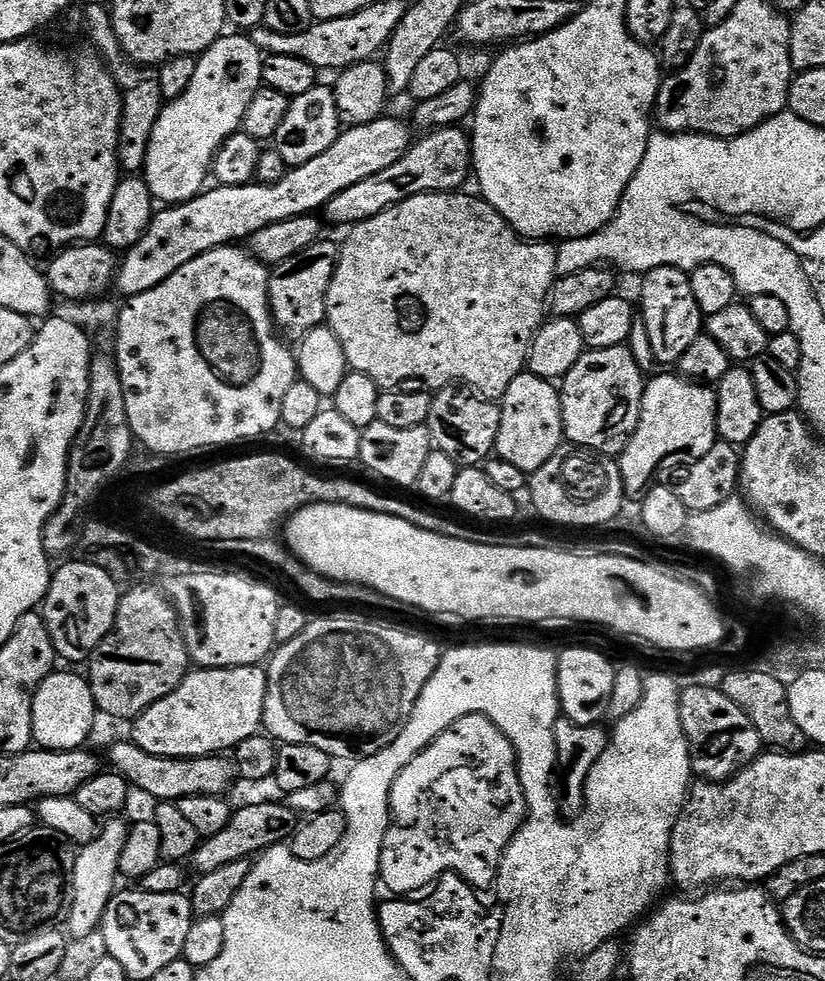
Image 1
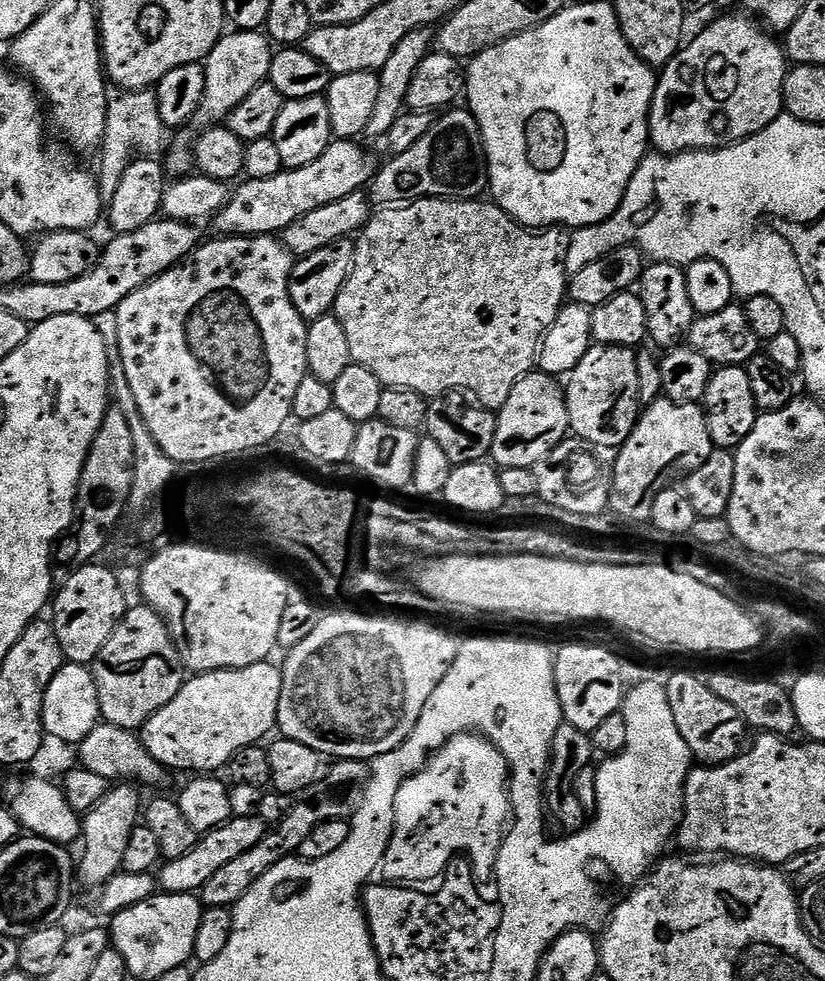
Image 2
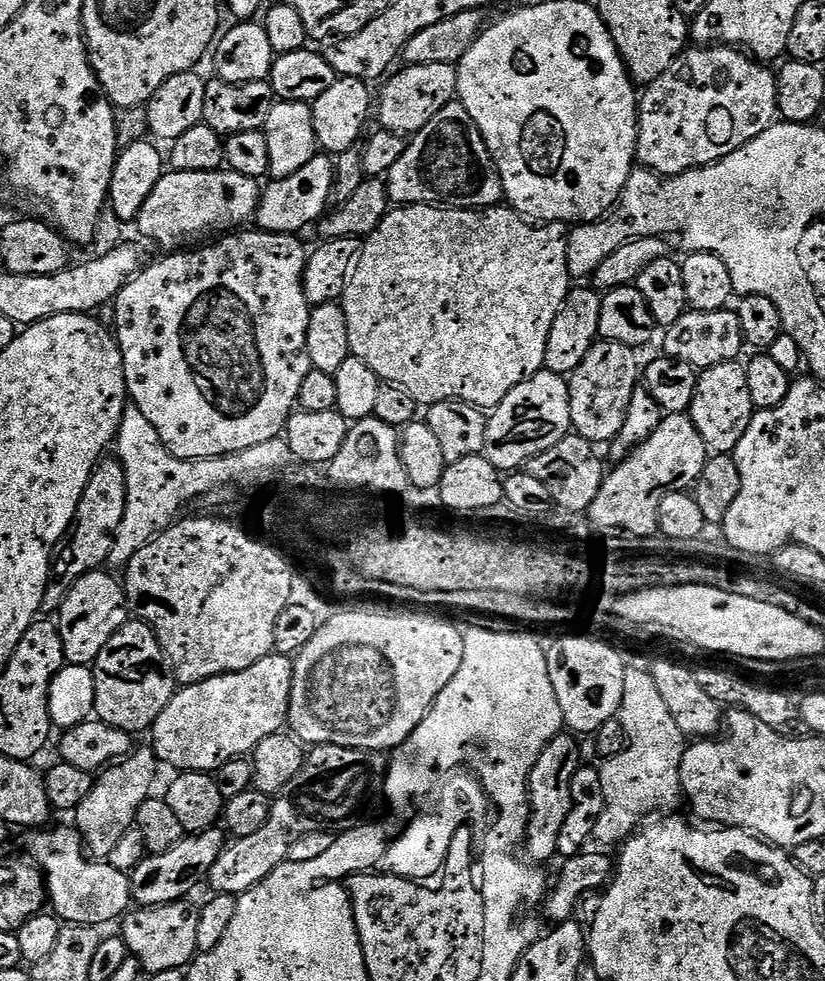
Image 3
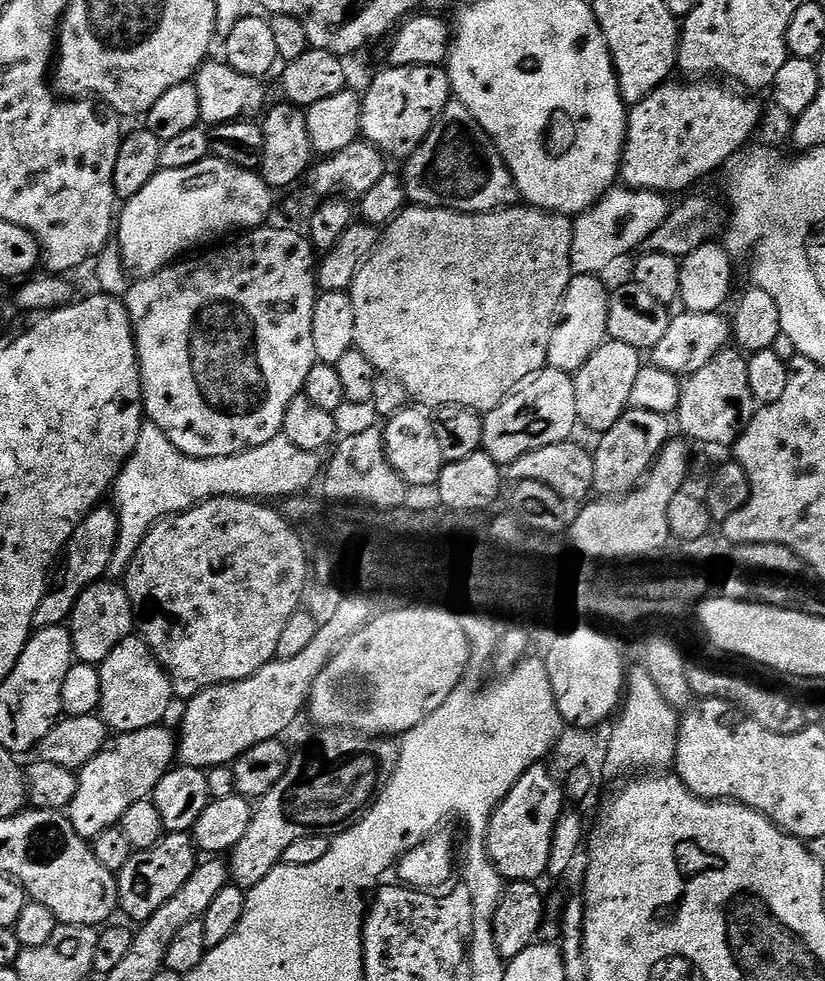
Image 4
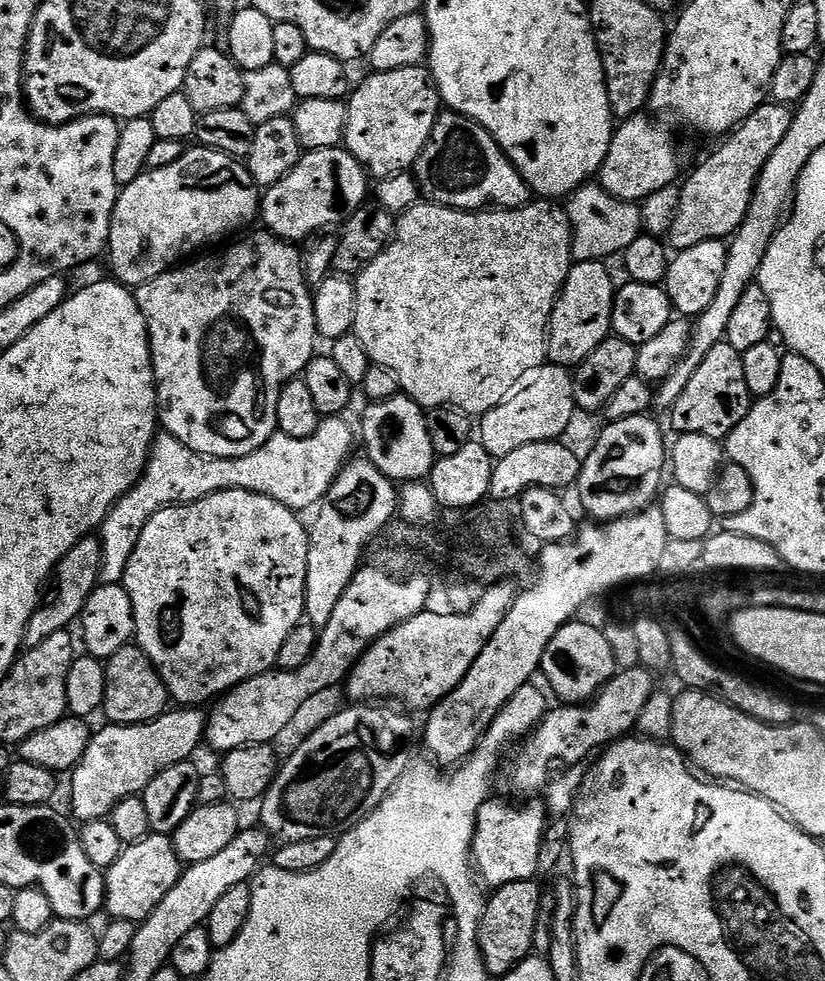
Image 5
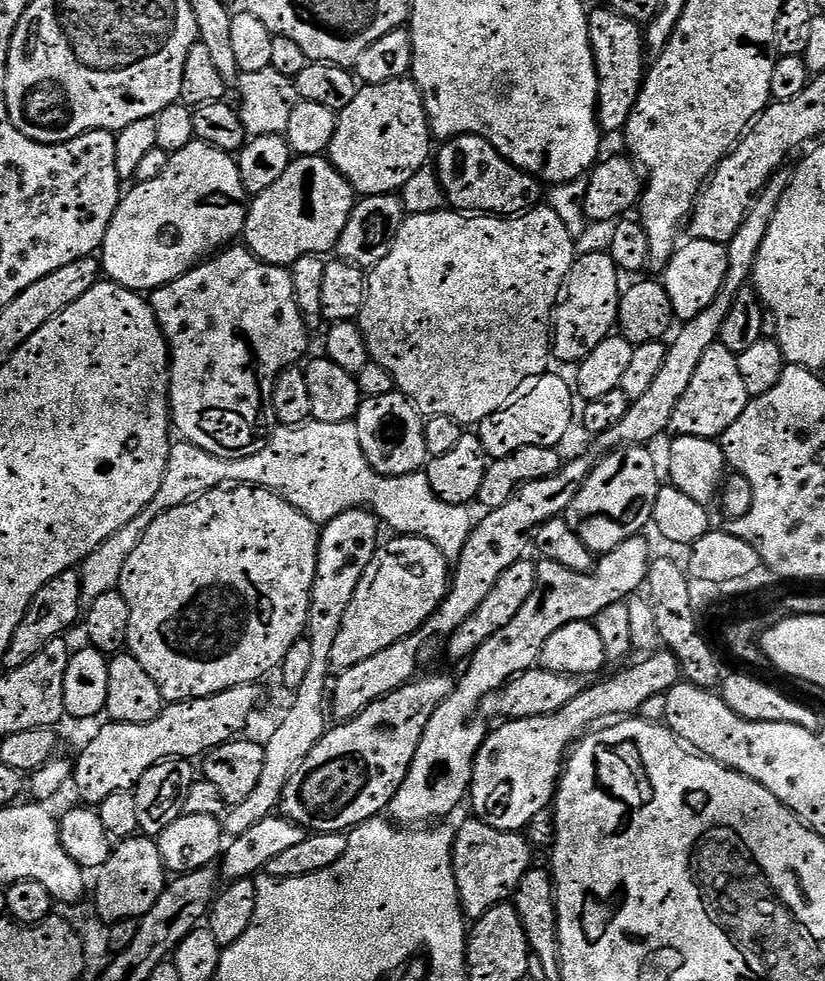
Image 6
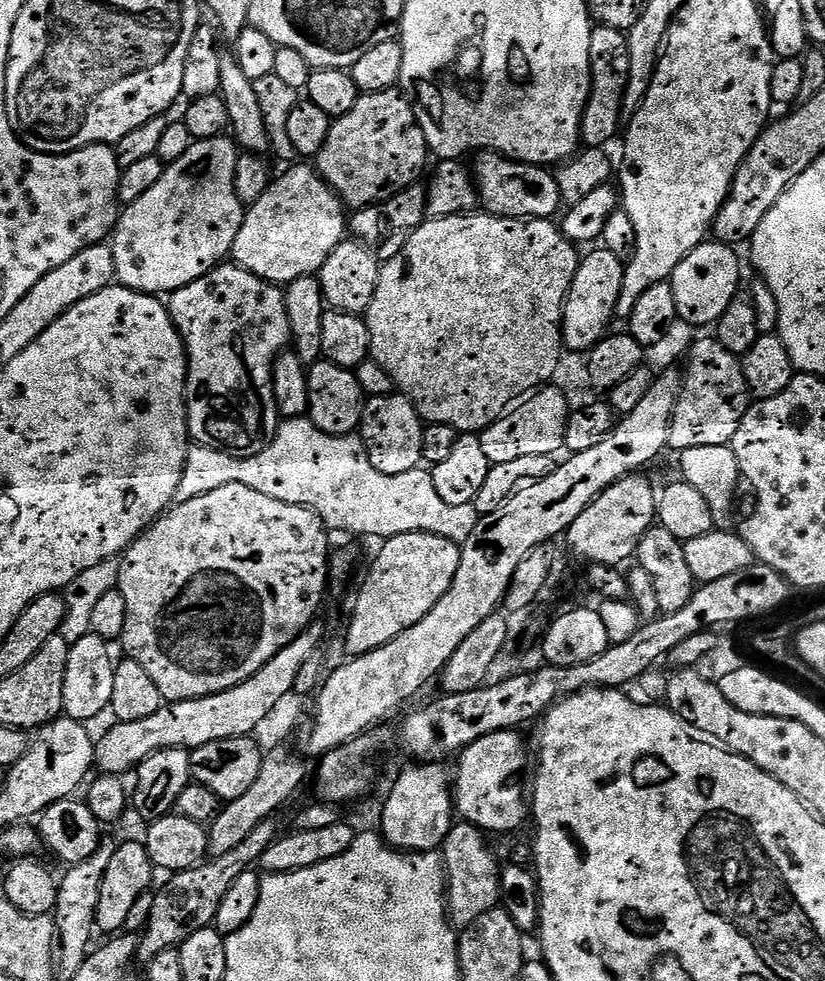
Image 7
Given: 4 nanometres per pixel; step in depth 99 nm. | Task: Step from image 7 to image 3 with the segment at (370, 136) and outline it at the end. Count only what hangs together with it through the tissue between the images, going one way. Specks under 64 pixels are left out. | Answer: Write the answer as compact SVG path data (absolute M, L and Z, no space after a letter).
M434 62L430 66L409 64L393 71L383 81L384 89L378 92L378 116L380 112L379 127L386 132L399 132L401 134L415 134L438 114L447 104L457 99L456 70L457 65Z

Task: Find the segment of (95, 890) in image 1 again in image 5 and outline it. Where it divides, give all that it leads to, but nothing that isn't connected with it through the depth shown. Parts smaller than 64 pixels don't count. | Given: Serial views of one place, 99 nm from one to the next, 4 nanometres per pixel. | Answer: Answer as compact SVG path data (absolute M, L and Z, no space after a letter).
M184 706L180 712L165 711L164 715L149 724L108 724L101 732L97 731L86 746L86 754L82 754L79 764L72 769L72 812L77 821L103 820L111 817L114 806L131 796L139 796L166 770L175 764L183 764L193 759L199 744L206 740L206 716L203 711L192 706Z

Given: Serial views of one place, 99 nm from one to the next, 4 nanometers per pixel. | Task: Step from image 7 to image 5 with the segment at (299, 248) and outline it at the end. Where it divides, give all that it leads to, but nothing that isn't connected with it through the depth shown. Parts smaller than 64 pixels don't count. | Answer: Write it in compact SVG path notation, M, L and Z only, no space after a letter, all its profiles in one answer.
M347 148L305 151L286 178L263 193L259 219L264 220L263 227L273 236L289 242L302 242L307 236L343 225L349 216L365 207L367 200L364 199L370 196L368 183L368 173Z

